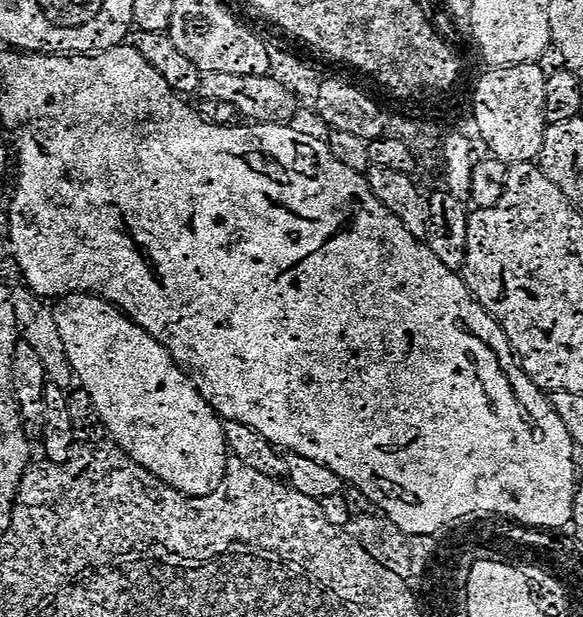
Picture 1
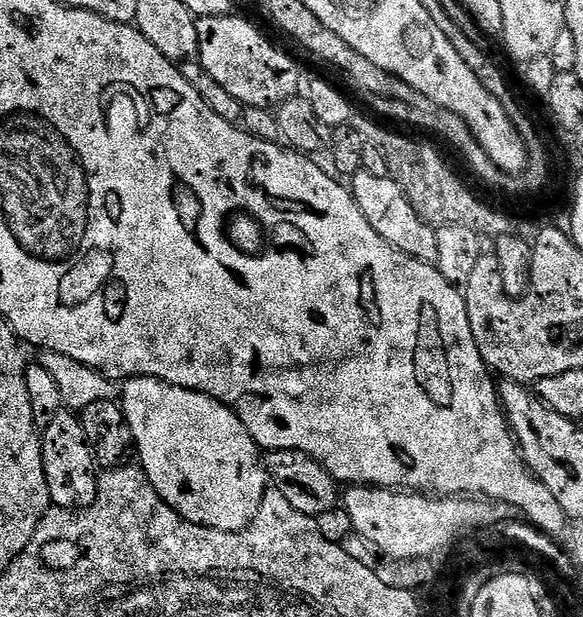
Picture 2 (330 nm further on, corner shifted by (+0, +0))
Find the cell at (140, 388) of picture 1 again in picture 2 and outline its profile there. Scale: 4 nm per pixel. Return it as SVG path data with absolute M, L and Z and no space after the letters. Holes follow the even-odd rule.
M134 376L131 380L123 381L118 403L120 407L124 409L124 417L130 426L135 455L137 457L140 455L140 460L138 460L139 467L144 469L144 473L147 474L148 480L154 486L156 493L158 493L179 516L195 524L201 524L214 530L226 530L227 532L240 532L246 526L250 526L250 522L254 522L254 514L258 514L258 506L262 506L264 491L270 487L268 469L264 466L262 449L254 442L250 430L246 430L246 426L242 426L238 414L234 414L232 408L201 392L186 390L182 386L174 386L170 382L159 380L158 378L150 378L149 376Z

